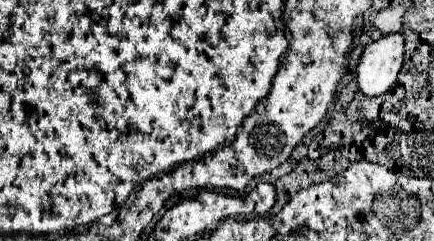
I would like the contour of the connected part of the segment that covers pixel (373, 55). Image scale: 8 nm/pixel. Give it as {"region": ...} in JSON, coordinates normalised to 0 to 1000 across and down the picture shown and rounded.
{"region":[[[919,133],[878,149],[841,191],[823,274],[827,373],[841,398],[887,390],[915,332],[933,249],[933,158]]]}

